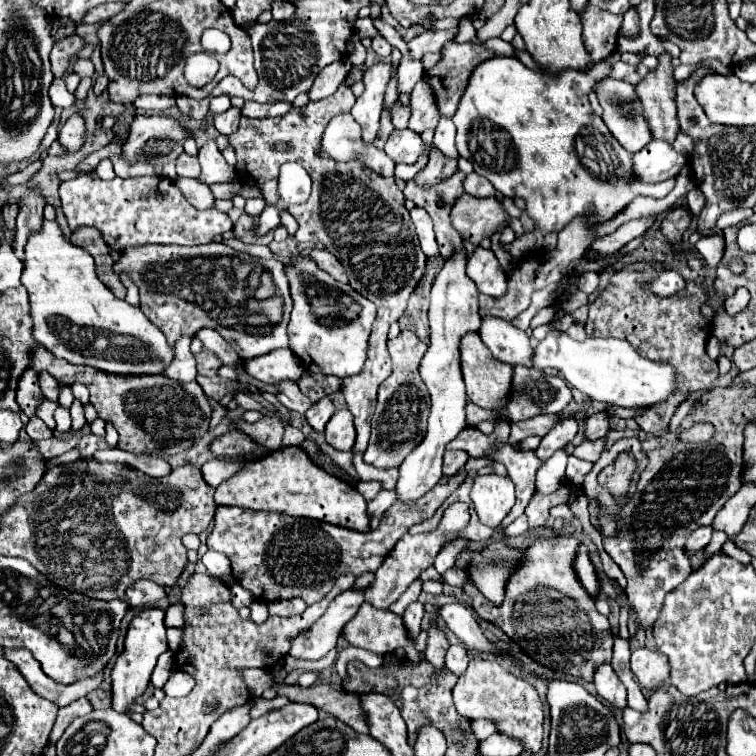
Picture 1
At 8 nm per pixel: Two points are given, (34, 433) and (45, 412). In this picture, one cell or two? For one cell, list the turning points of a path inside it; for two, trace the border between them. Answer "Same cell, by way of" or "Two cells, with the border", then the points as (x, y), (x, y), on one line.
Two cells, with the border (36, 415), (39, 418), (41, 418), (41, 420), (43, 420), (43, 422), (45, 422), (45, 424), (53, 431)

